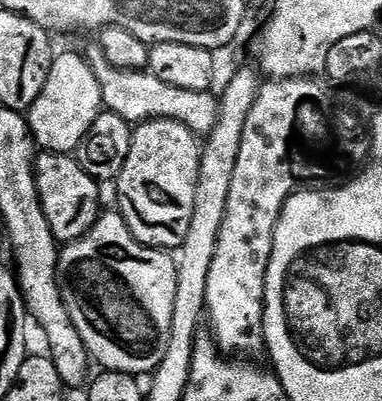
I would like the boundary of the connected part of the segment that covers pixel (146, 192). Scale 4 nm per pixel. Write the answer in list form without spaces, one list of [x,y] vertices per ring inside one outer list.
[[[147,120],[145,124],[133,127],[130,154],[126,154],[126,162],[114,181],[114,187],[115,207],[138,242],[161,250],[178,250],[182,242],[186,242],[190,218],[194,215],[194,190],[198,186],[201,147],[196,133],[177,120]]]

